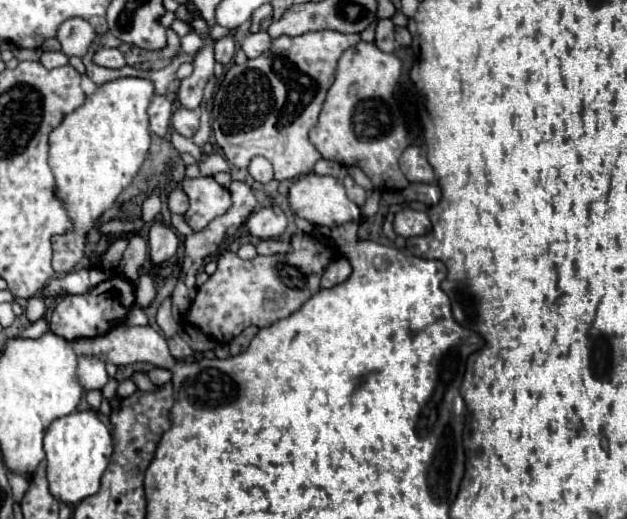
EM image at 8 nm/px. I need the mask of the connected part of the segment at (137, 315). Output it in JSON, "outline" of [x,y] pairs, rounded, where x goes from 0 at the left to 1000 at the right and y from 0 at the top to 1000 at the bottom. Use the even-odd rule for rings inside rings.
{"outline":[[[215,588],[212,595],[206,595],[206,611],[199,611],[196,622],[203,622],[203,626],[231,626],[234,618],[238,618],[238,615],[234,615],[231,599]]]}

